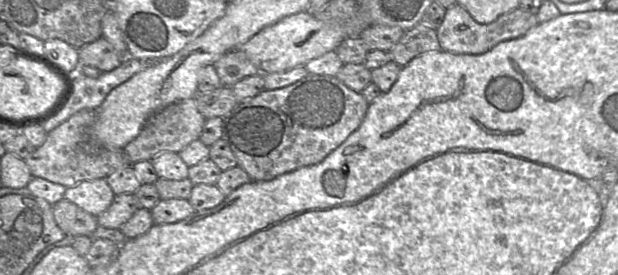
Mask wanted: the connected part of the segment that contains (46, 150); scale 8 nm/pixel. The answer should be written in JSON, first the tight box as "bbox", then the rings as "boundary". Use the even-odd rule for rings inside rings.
{"bbox":[24,109,133,187],"boundary":[[[95,109],[82,110],[47,133],[44,144],[24,159],[32,176],[70,187],[82,181],[106,179],[116,170],[133,167],[124,149],[108,149],[92,138],[95,120]]]}

